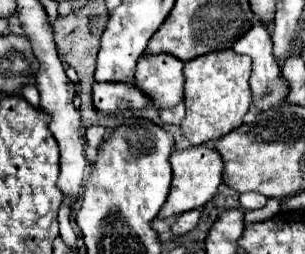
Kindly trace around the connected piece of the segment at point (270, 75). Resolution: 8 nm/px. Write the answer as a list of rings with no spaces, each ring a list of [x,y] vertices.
[[[254,22],[244,36],[234,42],[234,52],[252,58],[250,88],[258,110],[276,108],[288,94],[288,84],[280,76],[280,68],[272,56],[272,38],[268,30]]]

